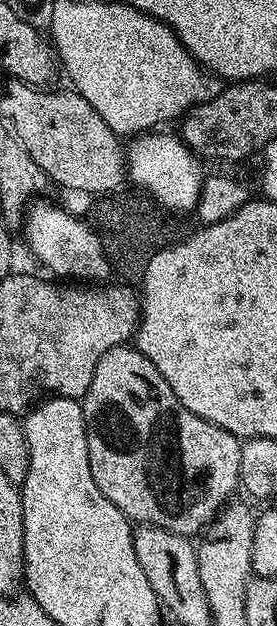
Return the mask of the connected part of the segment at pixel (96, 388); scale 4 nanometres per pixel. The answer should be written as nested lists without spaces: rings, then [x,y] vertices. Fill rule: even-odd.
[[[134,346],[109,349],[109,353],[97,361],[93,381],[81,402],[93,481],[97,481],[97,489],[101,489],[107,500],[117,505],[132,524],[160,527],[169,533],[195,537],[214,522],[234,496],[231,494],[240,486],[241,440],[197,417],[197,413],[189,413],[189,409],[177,401],[165,377],[157,373],[153,361],[145,358]]]

